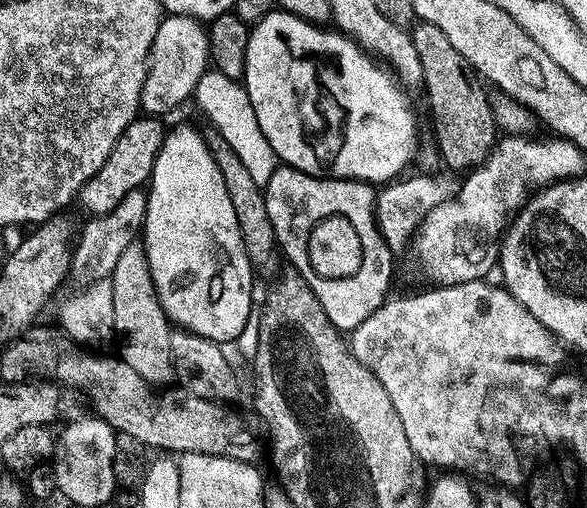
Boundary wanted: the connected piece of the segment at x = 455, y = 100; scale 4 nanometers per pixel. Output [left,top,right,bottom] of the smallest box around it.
[411,21,499,172]

